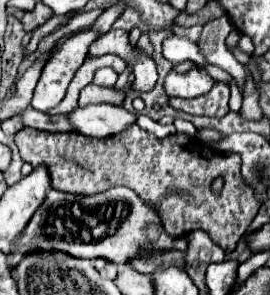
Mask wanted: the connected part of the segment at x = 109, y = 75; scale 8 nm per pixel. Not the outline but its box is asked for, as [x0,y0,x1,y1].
[93,67,117,87]

